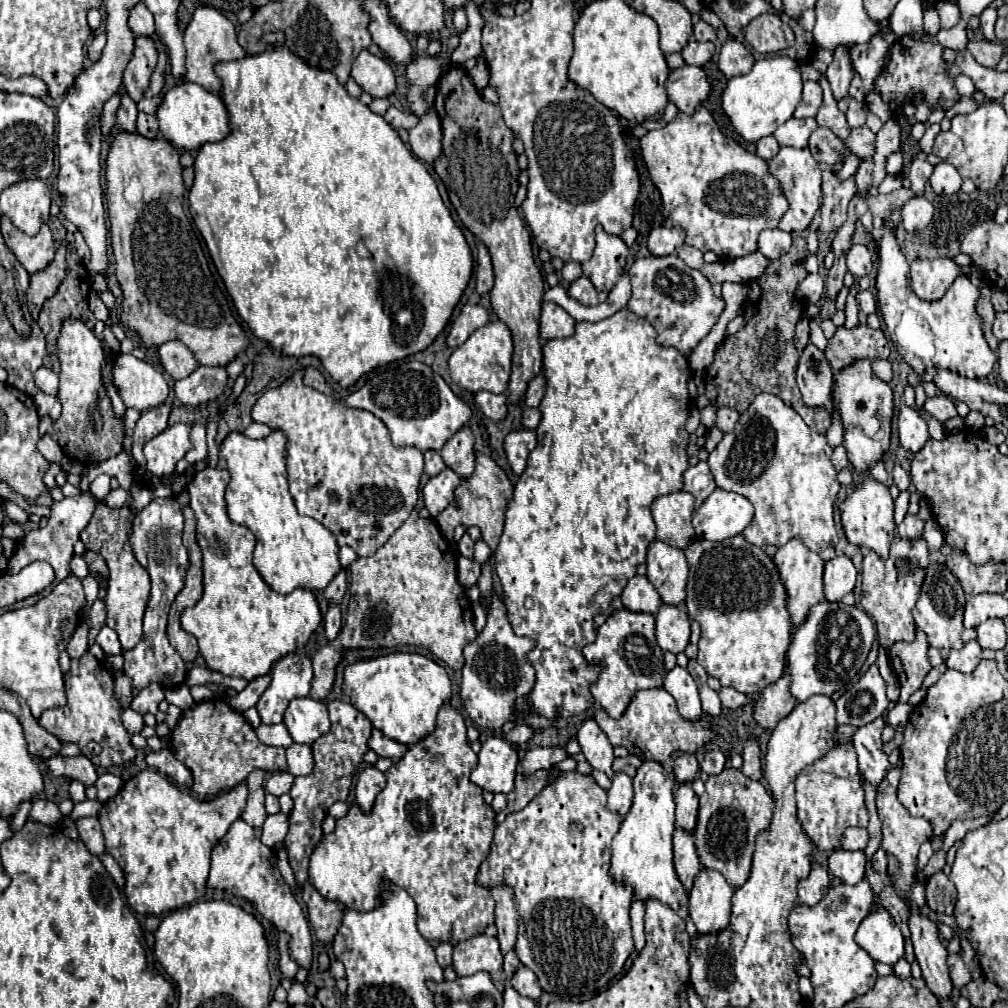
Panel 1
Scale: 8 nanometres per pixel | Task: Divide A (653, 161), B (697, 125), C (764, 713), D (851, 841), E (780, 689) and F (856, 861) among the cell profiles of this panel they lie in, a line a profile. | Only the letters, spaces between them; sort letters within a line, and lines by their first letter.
A B
C E
D
F

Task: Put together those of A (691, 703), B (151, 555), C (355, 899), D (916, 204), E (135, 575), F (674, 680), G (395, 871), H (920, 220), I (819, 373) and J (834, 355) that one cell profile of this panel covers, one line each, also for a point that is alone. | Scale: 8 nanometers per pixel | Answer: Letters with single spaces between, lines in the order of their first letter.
A F
B
C G
D H
E
I
J

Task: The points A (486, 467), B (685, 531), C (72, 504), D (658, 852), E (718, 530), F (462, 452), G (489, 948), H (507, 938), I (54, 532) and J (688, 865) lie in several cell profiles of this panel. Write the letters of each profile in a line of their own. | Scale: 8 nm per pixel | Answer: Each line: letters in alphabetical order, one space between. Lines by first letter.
A
B
C I
D
E
F
G
H
J

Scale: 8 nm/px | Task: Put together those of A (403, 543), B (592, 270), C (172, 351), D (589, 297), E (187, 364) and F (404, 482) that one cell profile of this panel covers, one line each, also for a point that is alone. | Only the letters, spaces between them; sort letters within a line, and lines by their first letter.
A
B
C E
D
F

